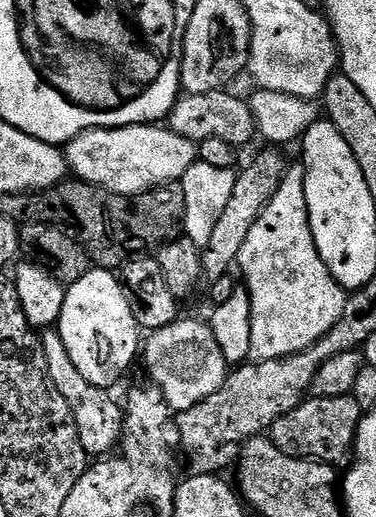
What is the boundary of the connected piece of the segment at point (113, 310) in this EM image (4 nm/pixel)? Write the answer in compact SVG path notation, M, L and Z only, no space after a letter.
M98 266L92 267L91 271L86 272L79 281L70 285L63 293L57 331L61 342L65 342L65 350L73 366L81 372L82 377L93 382L93 386L114 389L114 384L126 374L127 367L134 358L136 361L137 348L131 345L131 328L135 327L136 322L131 317L129 304L125 302L123 287L120 286L118 275L114 271Z

